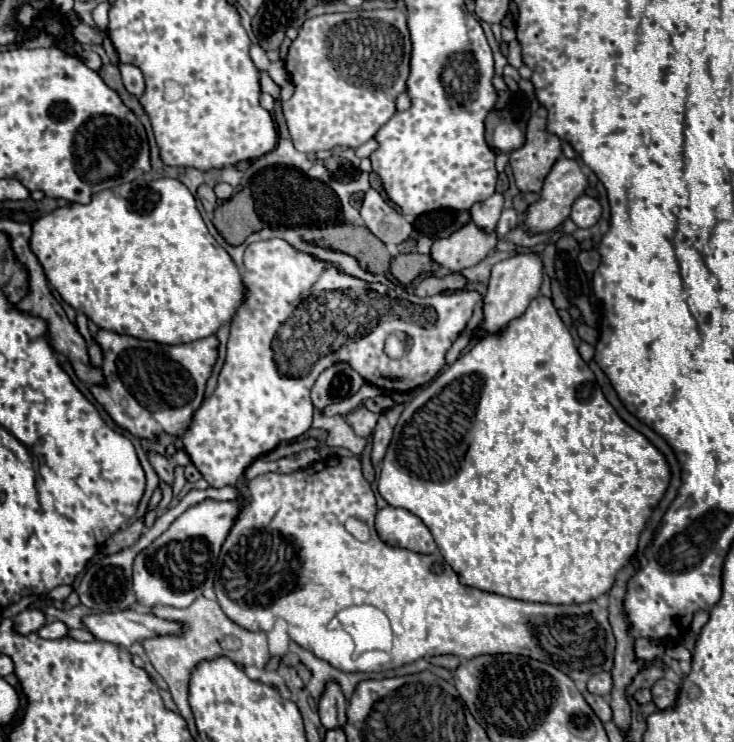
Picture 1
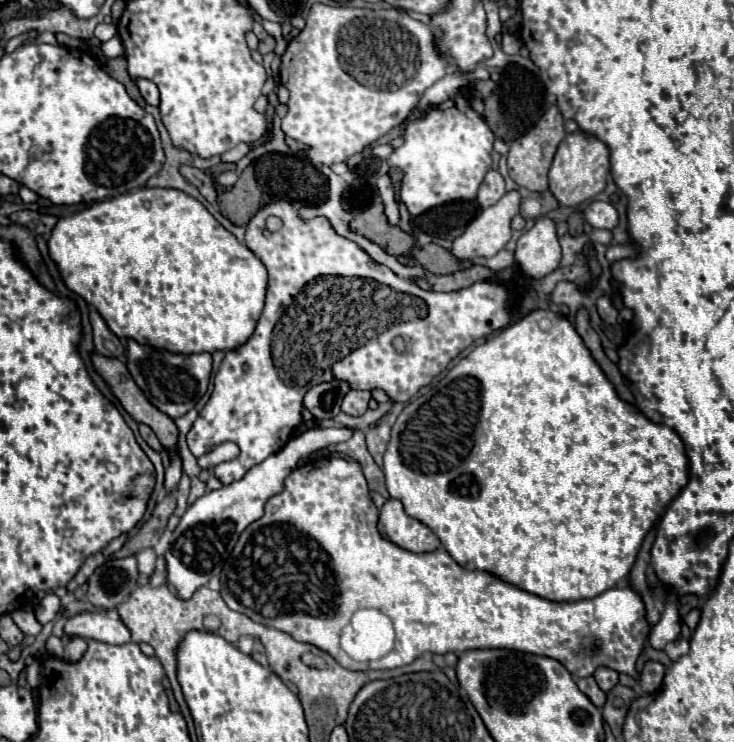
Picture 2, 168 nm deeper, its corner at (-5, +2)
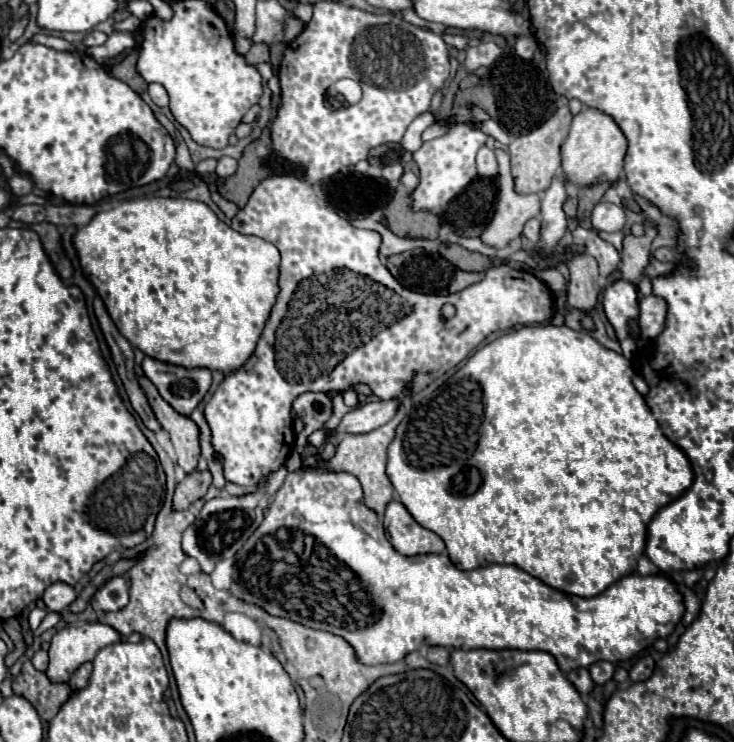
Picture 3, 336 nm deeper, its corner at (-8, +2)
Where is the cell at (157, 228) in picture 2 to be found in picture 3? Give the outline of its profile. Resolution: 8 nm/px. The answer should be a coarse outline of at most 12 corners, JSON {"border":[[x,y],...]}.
{"border":[[142,197],[72,237],[146,355],[234,371],[278,249],[192,199]]}

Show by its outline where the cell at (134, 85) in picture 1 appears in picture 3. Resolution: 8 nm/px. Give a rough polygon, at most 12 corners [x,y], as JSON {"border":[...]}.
{"border":[[150,83],[148,93],[158,107],[168,105],[168,93],[160,83]]}

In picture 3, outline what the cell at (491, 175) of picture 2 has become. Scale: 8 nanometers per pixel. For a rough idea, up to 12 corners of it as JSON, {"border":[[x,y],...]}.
{"border":[[482,147],[476,157],[478,175],[494,179],[498,163],[492,149]]}

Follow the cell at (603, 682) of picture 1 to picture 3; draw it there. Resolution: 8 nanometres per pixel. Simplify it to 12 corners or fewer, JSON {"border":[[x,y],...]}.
{"border":[[596,661],[590,667],[596,685],[614,677],[614,665]]}

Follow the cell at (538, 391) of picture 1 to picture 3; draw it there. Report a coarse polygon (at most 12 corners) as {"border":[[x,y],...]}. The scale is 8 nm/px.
{"border":[[590,333],[412,399],[388,479],[458,569],[594,597],[694,481]]}

